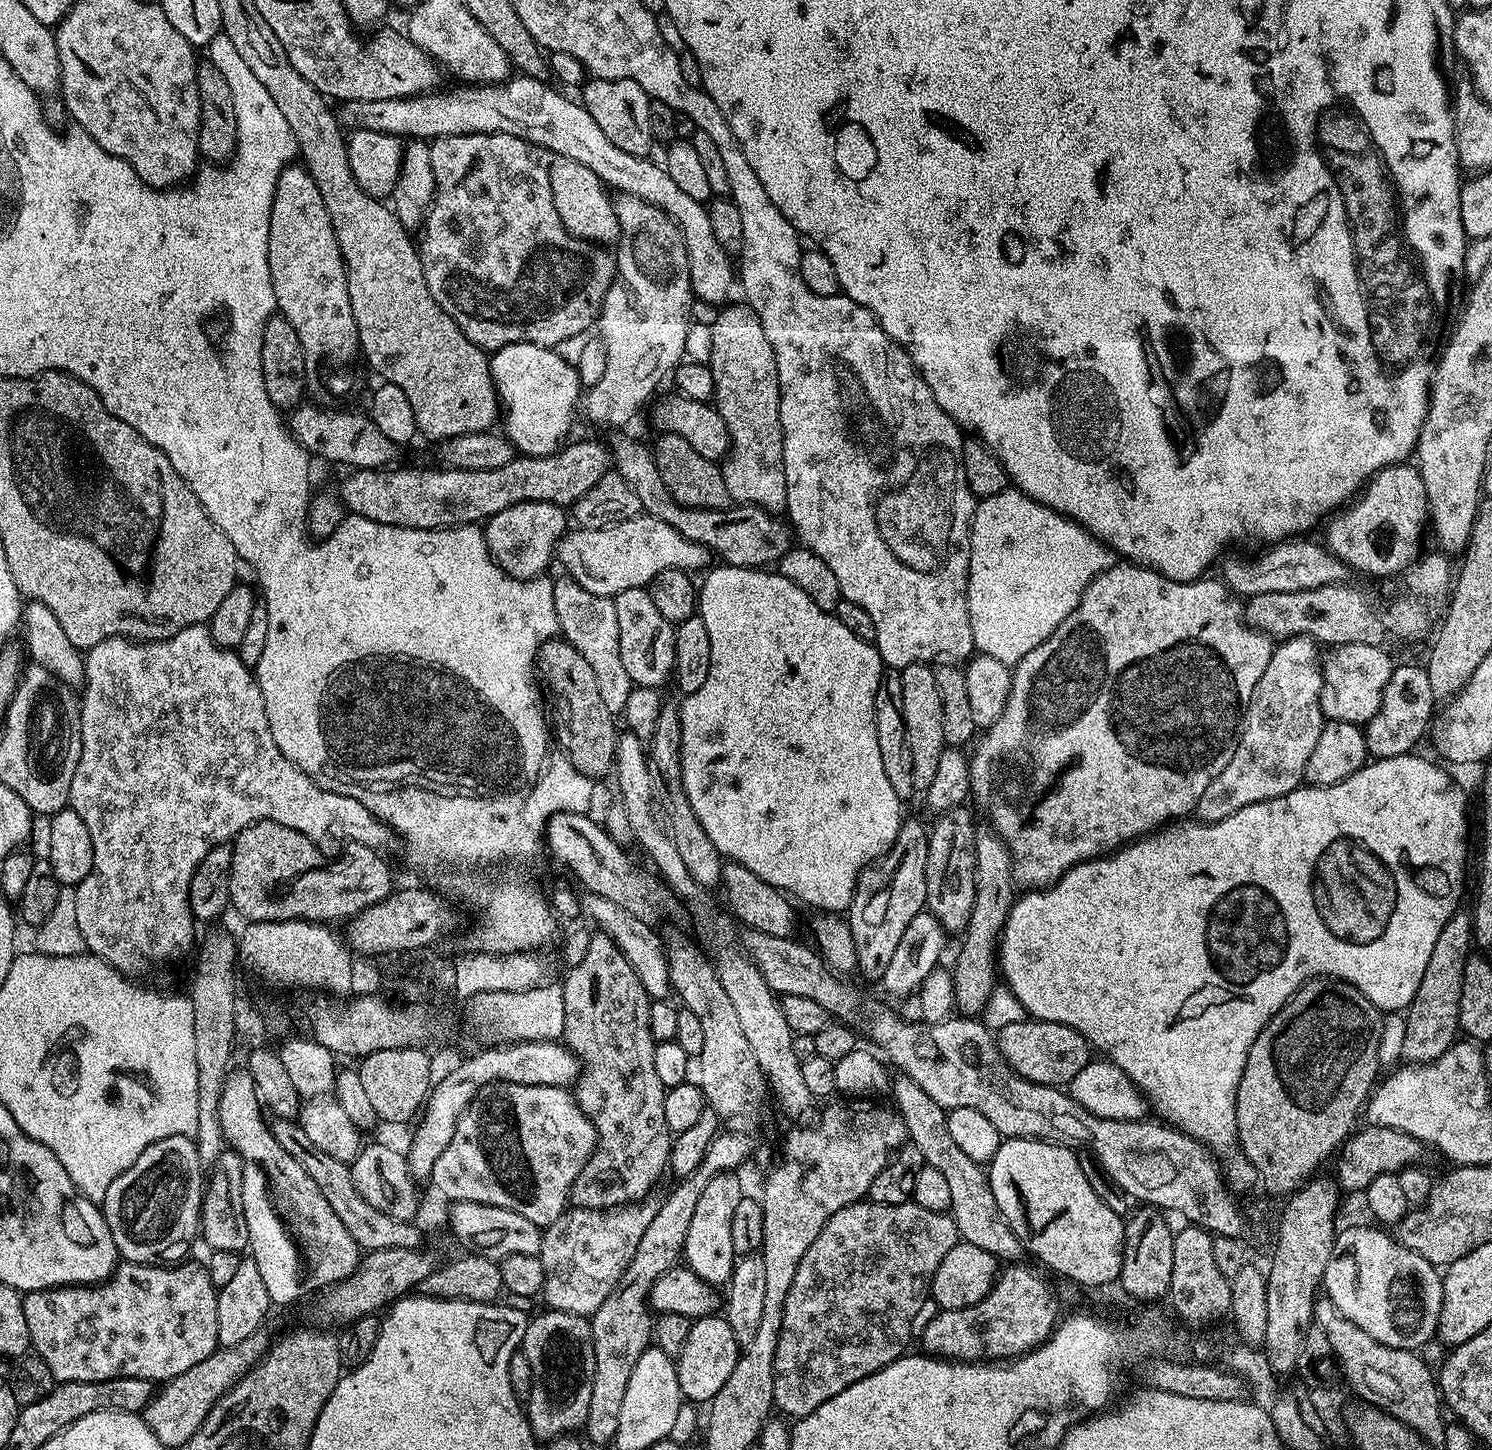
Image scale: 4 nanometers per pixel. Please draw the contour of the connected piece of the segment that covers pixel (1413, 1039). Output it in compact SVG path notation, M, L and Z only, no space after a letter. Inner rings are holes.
M1458 910L1442 926L1438 942L1426 970L1422 970L1422 982L1418 982L1418 994L1408 1003L1404 1020L1404 1037L1400 1040L1400 1052L1409 1065L1428 1064L1442 1058L1450 1045L1457 1043L1460 1023L1458 1022L1458 1002L1462 1002L1462 970L1466 970L1468 957L1473 955L1472 913Z

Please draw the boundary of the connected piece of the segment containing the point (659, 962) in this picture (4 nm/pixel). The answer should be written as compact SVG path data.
M591 894L585 897L582 900L583 915L589 916L597 924L595 927L606 933L616 943L618 950L622 950L626 962L634 966L634 974L638 974L638 982L642 982L648 997L652 1000L668 1000L673 991L668 969L668 953L662 936L660 940L659 934L652 929L655 927L642 918L634 918L630 910L622 910L622 906L618 906L618 902L610 902L610 898Z

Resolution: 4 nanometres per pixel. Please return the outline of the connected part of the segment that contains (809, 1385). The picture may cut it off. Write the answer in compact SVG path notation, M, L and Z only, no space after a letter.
M861 1202L861 1203L858 1203L858 1204L851 1204L851 1205L850 1205L850 1206L846 1206L846 1207L845 1207L845 1208L843 1208L843 1209L842 1209L842 1210L838 1210L838 1214L834 1214L834 1215L833 1215L833 1216L831 1216L831 1217L830 1217L830 1219L829 1219L829 1220L828 1220L828 1221L827 1221L827 1222L826 1222L826 1226L822 1226L822 1234L818 1234L818 1238L814 1238L814 1243L813 1243L813 1244L811 1244L811 1246L810 1246L810 1250L806 1250L806 1254L802 1254L802 1262L798 1262L798 1270L794 1270L794 1282L790 1282L790 1294L786 1294L786 1302L785 1302L785 1303L784 1303L784 1313L783 1313L783 1314L782 1314L782 1330L781 1330L781 1331L780 1331L780 1337L779 1337L779 1338L778 1338L778 1350L777 1350L777 1351L776 1351L776 1353L775 1353L775 1354L774 1354L774 1398L773 1398L773 1399L772 1399L772 1402L773 1402L773 1405L774 1405L774 1408L775 1408L775 1411L776 1411L776 1412L777 1412L777 1413L780 1413L780 1414L783 1414L783 1415L784 1415L784 1416L785 1416L785 1417L788 1417L788 1418L799 1418L799 1417L802 1417L802 1416L808 1416L808 1415L810 1415L810 1414L811 1414L811 1412L813 1412L813 1411L814 1411L814 1410L818 1410L818 1406L822 1406L822 1402L826 1402L826 1401L827 1401L827 1400L829 1400L829 1399L830 1399L830 1398L834 1398L834 1394L842 1394L842 1390L846 1390L846 1386L854 1386L854 1382L858 1382L858 1381L859 1381L859 1380L861 1380L861 1379L862 1379L862 1378L866 1378L866 1377L867 1377L867 1376L869 1376L869 1375L870 1375L870 1374L874 1374L874 1373L875 1373L875 1372L877 1372L877 1371L878 1371L878 1370L882 1370L882 1369L883 1369L883 1368L885 1368L885 1366L887 1366L887 1364L889 1364L889 1363L890 1363L890 1362L894 1362L894 1361L895 1361L895 1360L897 1360L897 1358L898 1358L898 1357L899 1357L899 1356L903 1356L903 1355L905 1355L905 1352L906 1352L906 1349L907 1349L907 1348L904 1348L904 1347L906 1347L906 1346L907 1346L907 1344L908 1344L908 1339L910 1339L910 1338L911 1338L911 1336L912 1336L912 1323L914 1323L914 1322L915 1322L915 1320L916 1320L916 1315L918 1315L918 1314L919 1314L919 1312L920 1312L920 1311L922 1311L922 1310L923 1310L923 1308L924 1308L924 1300L925 1300L925 1304L926 1304L926 1297L927 1297L927 1296L928 1296L928 1295L929 1295L929 1292L930 1292L930 1285L931 1285L931 1282L932 1282L932 1275L933 1275L933 1274L934 1274L934 1270L938 1270L938 1262L942 1262L942 1258L946 1258L946 1253L947 1253L947 1252L948 1252L948 1251L949 1251L949 1250L951 1250L951 1249L952 1249L952 1247L953 1247L953 1246L954 1246L954 1245L955 1245L955 1244L957 1244L957 1243L958 1243L958 1241L959 1241L959 1240L960 1240L960 1232L959 1232L959 1230L958 1230L958 1229L957 1229L957 1228L956 1228L956 1224L955 1224L955 1222L953 1222L953 1221L952 1221L952 1217L951 1217L951 1215L949 1215L949 1213L946 1213L946 1212L935 1212L935 1211L934 1211L934 1210L922 1210L922 1206L918 1206L918 1205L917 1205L917 1204L913 1204L913 1203L911 1203L911 1202L909 1202L909 1203L906 1203L906 1204L874 1204L874 1203L871 1203L871 1202Z

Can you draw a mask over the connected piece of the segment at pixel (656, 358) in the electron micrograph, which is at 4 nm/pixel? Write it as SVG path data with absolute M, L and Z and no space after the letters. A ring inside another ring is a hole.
M623 194L617 195L615 197L614 203L616 205L616 219L615 223L618 225L618 240L620 236L620 249L617 250L617 252L614 252L614 263L616 266L616 277L612 280L612 285L610 286L610 290L608 293L604 296L604 304L602 307L600 307L600 318L598 321L598 329L600 328L599 335L602 337L604 341L604 349L606 350L606 374L602 374L602 378L598 378L598 382L595 384L594 387L587 389L586 392L586 403L583 405L582 412L584 415L584 412L586 415L588 415L588 420L592 424L597 424L600 428L620 428L623 426L623 424L628 424L631 422L632 419L635 418L636 415L640 412L640 407L643 406L644 403L647 402L648 399L651 398L652 395L656 392L656 387L659 386L660 383L663 382L664 379L669 379L670 373L675 369L676 365L681 363L685 359L685 352L684 347L686 346L686 336L687 336L687 330L690 325L690 321L693 319L692 317L692 305L694 303L694 297L692 295L692 279L690 278L690 270L688 269L688 248L686 245L684 245L684 238L680 235L679 228L676 227L676 221L672 219L672 217L667 216L664 211L662 211L660 208L655 208L652 204L647 204L642 198L638 198L637 196L626 196Z

